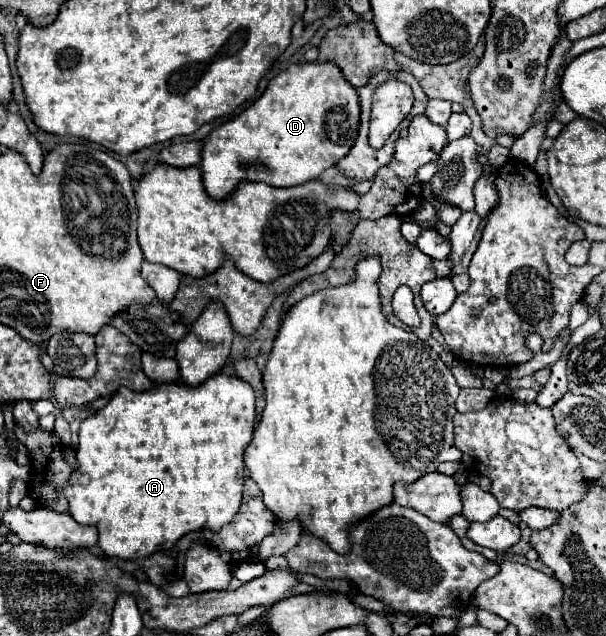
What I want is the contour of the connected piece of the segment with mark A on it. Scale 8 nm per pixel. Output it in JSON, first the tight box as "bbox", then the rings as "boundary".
{"bbox":[65,374,255,560],"boundary":[[[215,374],[207,382],[203,382],[197,388],[191,386],[179,386],[179,384],[155,384],[149,392],[133,392],[127,388],[121,388],[113,394],[113,398],[107,402],[107,406],[87,420],[81,422],[79,430],[79,446],[77,446],[77,470],[69,478],[65,496],[69,500],[69,514],[87,526],[95,526],[99,530],[99,542],[103,556],[109,558],[121,558],[121,560],[137,560],[151,556],[159,550],[169,550],[175,546],[177,540],[181,540],[185,534],[195,530],[221,530],[225,522],[231,522],[231,518],[239,512],[241,506],[241,488],[245,482],[245,464],[243,464],[243,452],[247,444],[253,438],[255,428],[255,394],[247,382],[239,382],[233,376],[227,374]]]}

